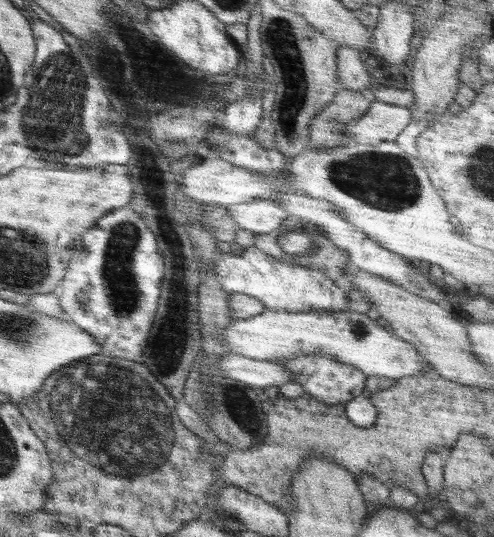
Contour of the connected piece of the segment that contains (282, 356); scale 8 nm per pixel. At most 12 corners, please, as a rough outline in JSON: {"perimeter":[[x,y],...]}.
{"perimeter":[[265,310],[231,320],[229,352],[325,354],[367,377],[431,364],[367,314]]}

